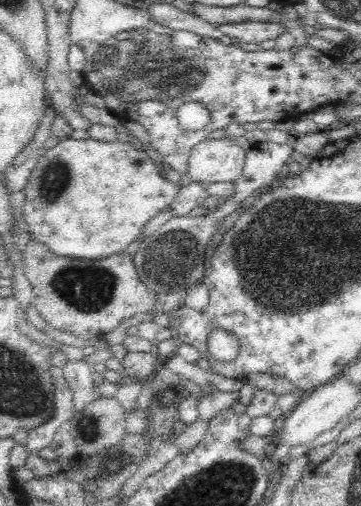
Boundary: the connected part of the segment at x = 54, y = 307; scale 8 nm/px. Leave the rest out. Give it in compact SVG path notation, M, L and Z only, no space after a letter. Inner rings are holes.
M32 241L26 245L22 261L24 274L32 287L31 305L54 329L85 341L111 332L137 313L154 311L156 293L140 280L129 249L111 257L83 260L61 257L46 245Z

